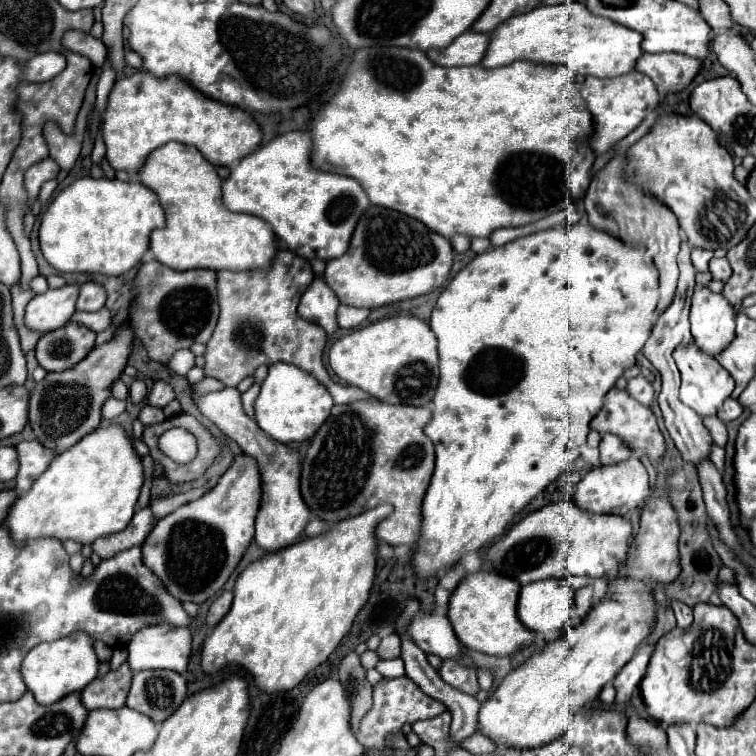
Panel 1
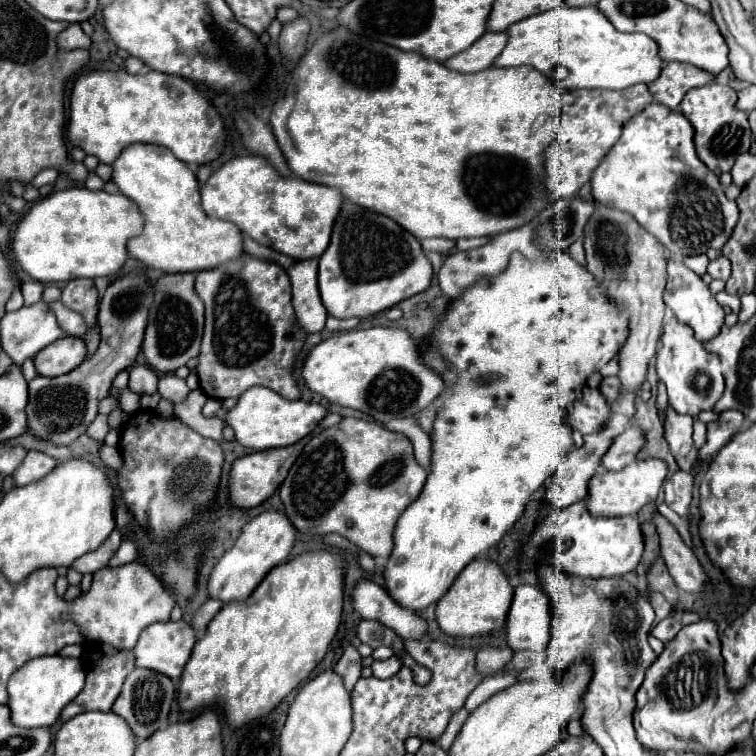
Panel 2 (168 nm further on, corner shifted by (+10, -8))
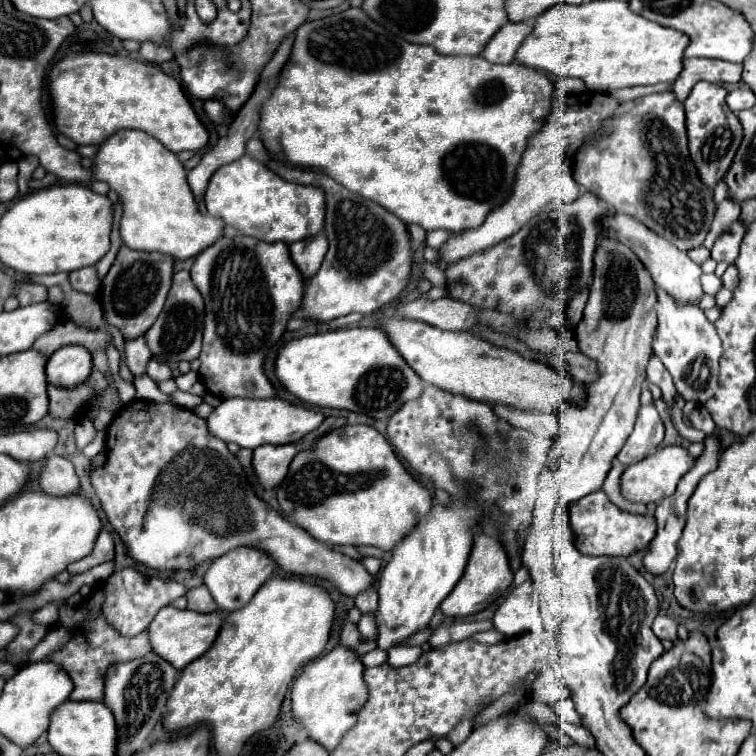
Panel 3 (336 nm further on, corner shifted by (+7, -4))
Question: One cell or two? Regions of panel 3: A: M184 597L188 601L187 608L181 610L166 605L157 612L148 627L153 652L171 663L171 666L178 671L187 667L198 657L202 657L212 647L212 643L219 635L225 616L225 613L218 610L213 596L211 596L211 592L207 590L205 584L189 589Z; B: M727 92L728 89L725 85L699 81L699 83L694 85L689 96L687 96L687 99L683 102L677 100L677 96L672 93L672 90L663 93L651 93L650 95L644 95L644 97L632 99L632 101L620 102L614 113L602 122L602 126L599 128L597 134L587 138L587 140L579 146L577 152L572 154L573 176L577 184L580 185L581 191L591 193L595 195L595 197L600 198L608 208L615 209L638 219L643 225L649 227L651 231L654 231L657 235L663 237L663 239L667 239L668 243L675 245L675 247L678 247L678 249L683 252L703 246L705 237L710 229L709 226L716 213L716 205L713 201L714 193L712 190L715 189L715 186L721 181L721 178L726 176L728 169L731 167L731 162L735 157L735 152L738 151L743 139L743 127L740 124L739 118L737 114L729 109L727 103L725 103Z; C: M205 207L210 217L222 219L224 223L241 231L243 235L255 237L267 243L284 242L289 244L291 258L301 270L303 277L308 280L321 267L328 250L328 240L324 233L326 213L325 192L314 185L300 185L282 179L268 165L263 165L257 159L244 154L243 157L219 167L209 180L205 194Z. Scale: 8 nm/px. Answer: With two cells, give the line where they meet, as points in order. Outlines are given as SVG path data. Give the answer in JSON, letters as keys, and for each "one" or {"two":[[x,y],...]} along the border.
{"A":{"two":[[187,608],[204,613],[218,610]]},"B":{"two":[[682,102],[688,155],[697,171],[698,177],[711,190]]},"C":{"two":[[323,232],[305,239],[295,240],[289,244]]}}

